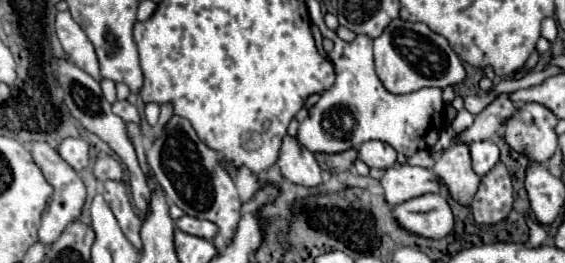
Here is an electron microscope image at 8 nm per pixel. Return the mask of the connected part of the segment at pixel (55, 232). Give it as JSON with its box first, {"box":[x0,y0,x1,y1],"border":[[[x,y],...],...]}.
{"box":[29,142,85,244],"border":[[[29,142],[29,152],[31,152],[35,164],[39,166],[39,170],[43,172],[45,180],[53,186],[53,194],[47,200],[47,208],[45,208],[47,212],[43,212],[43,220],[41,220],[41,228],[39,228],[39,240],[43,244],[51,244],[61,236],[61,232],[65,230],[65,226],[69,222],[79,218],[83,202],[85,202],[85,186],[83,186],[79,174],[47,142]]]}

